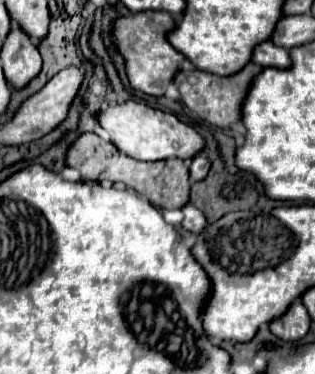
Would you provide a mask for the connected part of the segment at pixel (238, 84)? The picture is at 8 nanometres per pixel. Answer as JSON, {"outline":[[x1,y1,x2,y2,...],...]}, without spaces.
{"outline":[[248,63,236,75,230,75,230,77,216,77,216,75,192,69,192,71,188,71,188,75,184,71,180,71,174,77,174,83,180,89,182,103,190,111,194,111,200,119,204,119,206,123,210,123,214,127,230,127,234,121,240,119,240,105,242,105,240,101,246,97,244,91,250,87,250,81,254,79,254,75,258,75,258,71,262,71,262,67,256,63]]}

